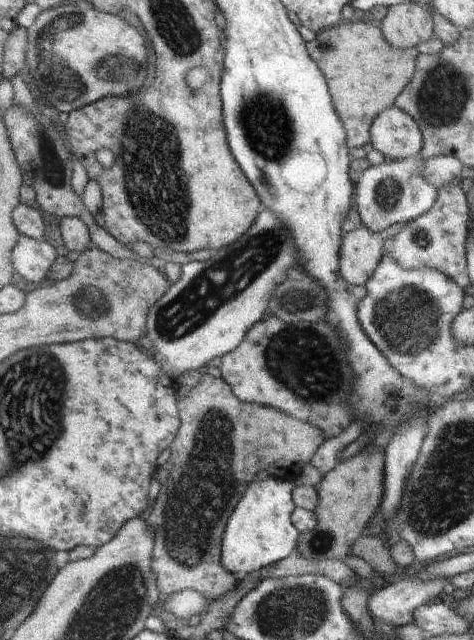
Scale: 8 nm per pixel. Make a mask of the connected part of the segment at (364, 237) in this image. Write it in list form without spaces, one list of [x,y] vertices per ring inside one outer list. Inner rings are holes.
[[[415,218],[393,224],[385,232],[371,232],[362,226],[343,235],[340,250],[340,273],[349,286],[364,285],[371,278],[384,255],[386,239],[393,238],[413,220]]]

